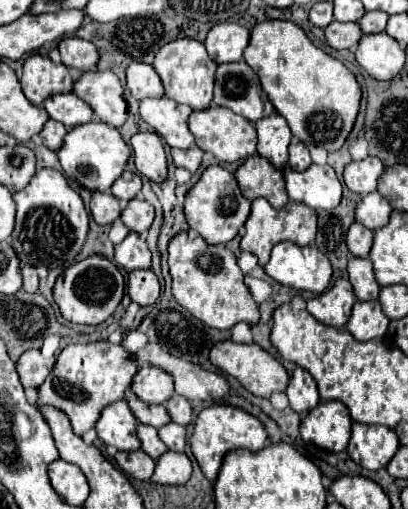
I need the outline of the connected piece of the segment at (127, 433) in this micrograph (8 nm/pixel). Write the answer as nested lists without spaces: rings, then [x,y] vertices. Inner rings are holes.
[[[125,399],[115,401],[107,405],[101,411],[101,417],[95,425],[99,439],[105,445],[113,445],[119,451],[137,451],[141,443],[137,443],[137,435],[133,435],[137,427],[137,421],[133,419],[133,413],[129,411],[129,405]]]

